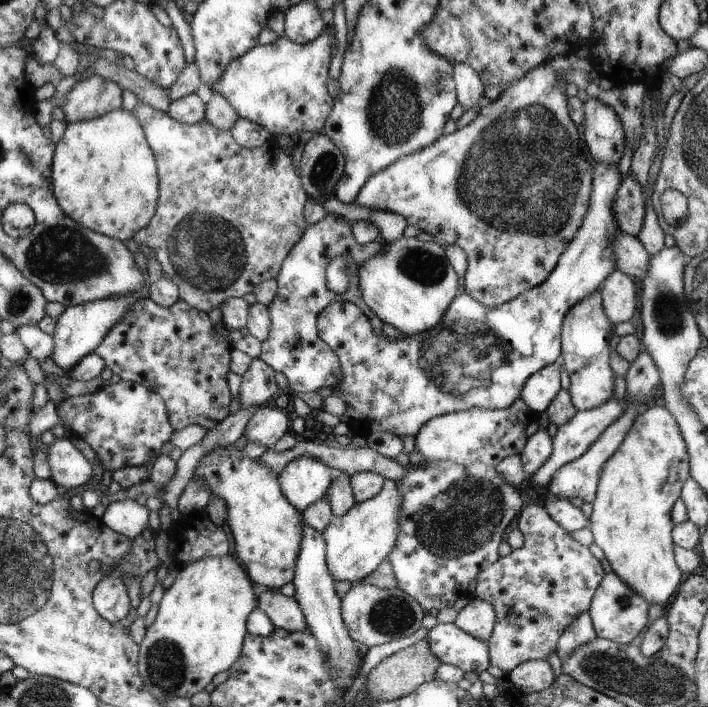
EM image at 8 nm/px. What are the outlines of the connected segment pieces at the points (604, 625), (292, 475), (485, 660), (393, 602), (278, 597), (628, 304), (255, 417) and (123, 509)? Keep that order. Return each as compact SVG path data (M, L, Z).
M614 571L603 576L594 598L591 600L590 616L593 629L601 639L617 642L618 644L631 644L632 640L644 630L648 624L648 608L650 604L644 600L629 584L626 584Z
M304 455L289 462L279 474L284 496L302 513L325 498L332 484L331 468L317 458Z
M438 623L429 630L426 640L442 664L448 663L464 672L477 673L491 664L488 643L470 636L454 623Z
M356 582L342 599L342 615L347 631L364 650L416 632L422 626L424 609L414 597L398 587L383 589L362 582Z
M268 589L260 593L259 608L268 616L275 627L288 632L305 629L307 622L301 606L294 597Z
M613 270L600 288L603 307L614 324L628 321L636 314L636 286L627 273Z
M267 403L251 416L242 435L246 437L247 442L256 442L272 449L290 428L290 420L285 411Z
M127 498L111 502L100 519L114 532L133 539L148 528L148 519L152 516L153 513L146 505L142 506L136 500Z

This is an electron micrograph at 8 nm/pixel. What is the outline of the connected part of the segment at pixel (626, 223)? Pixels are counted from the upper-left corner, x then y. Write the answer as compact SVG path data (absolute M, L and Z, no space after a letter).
M631 174L616 191L612 206L618 228L636 237L644 220L646 205L642 200L642 187Z

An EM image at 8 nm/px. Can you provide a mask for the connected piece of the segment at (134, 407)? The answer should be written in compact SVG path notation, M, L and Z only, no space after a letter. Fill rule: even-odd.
M119 381L101 386L92 393L66 397L57 404L57 415L71 436L88 442L105 471L124 467L142 467L152 463L160 448L170 440L172 427L163 397L147 385Z

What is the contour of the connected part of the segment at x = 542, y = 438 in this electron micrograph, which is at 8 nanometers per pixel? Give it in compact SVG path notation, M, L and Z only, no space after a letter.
M547 429L537 430L524 445L519 454L528 478L550 458L554 440L550 437Z

